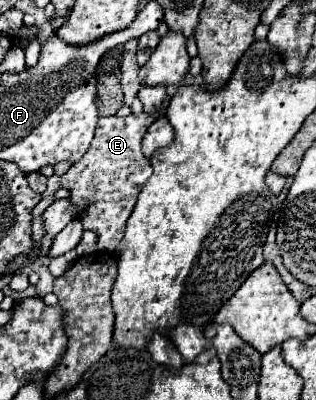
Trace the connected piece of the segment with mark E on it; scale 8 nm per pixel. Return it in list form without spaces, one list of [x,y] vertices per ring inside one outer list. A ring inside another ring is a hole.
[[[165,97],[165,105],[157,115],[149,113],[131,113],[129,117],[101,117],[95,137],[87,153],[61,177],[65,189],[71,191],[71,201],[77,203],[77,219],[83,221],[85,229],[91,229],[99,235],[101,251],[115,251],[123,239],[125,223],[137,203],[143,183],[151,177],[153,169],[149,159],[141,153],[141,139],[147,127],[165,115],[165,107],[169,105],[169,97]]]

